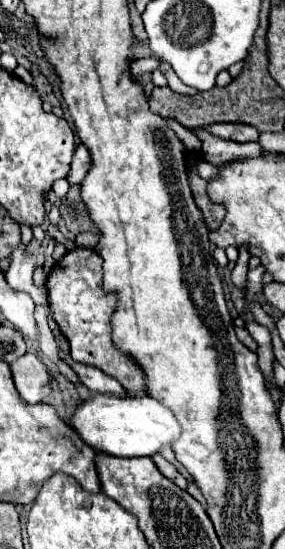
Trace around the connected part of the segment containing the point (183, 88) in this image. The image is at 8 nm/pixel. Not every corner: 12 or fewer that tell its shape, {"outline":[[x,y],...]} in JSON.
{"outline":[[162,62],[160,70],[168,78],[168,86],[178,94],[194,96],[198,90],[186,86],[172,66]]}

